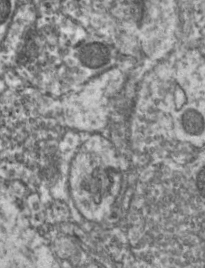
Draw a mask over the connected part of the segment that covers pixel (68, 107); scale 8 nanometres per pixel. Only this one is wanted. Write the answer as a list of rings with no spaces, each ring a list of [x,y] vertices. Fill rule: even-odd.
[[[120,57],[114,66],[92,77],[77,90],[60,97],[67,129],[78,133],[100,133],[110,139],[109,119],[111,112],[116,106],[116,98],[122,92],[128,75],[136,63],[137,61],[132,57]]]

